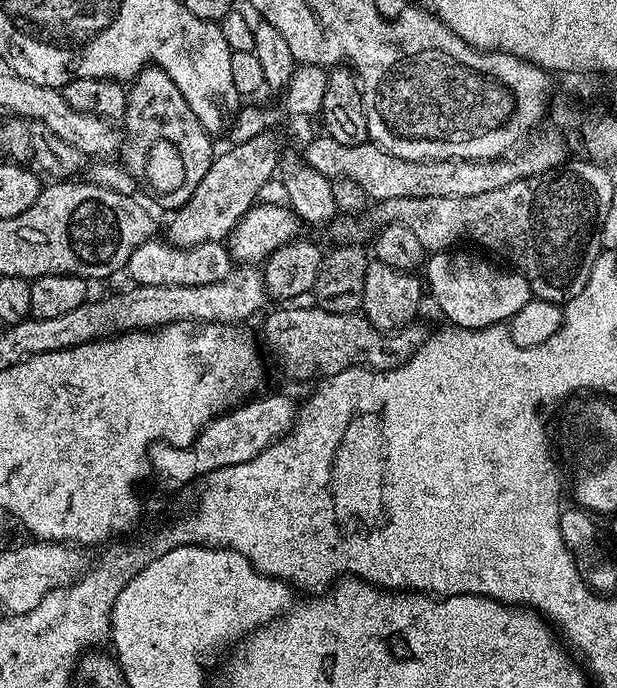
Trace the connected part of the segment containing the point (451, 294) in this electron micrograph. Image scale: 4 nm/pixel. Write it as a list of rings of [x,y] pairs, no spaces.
[[[445,250],[434,252],[427,257],[428,280],[426,276],[426,288],[430,291],[431,299],[436,301],[439,315],[448,319],[449,325],[457,328],[493,328],[495,324],[504,324],[526,302],[534,297],[532,287],[526,282],[526,278],[511,267],[499,268],[491,264],[483,255],[471,256],[468,252],[456,252],[457,250]]]

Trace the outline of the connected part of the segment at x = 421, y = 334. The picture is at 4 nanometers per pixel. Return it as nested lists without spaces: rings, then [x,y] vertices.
[[[280,306],[264,320],[264,340],[280,351],[280,364],[292,380],[308,380],[316,368],[321,377],[333,376],[347,368],[375,368],[385,372],[397,368],[412,357],[413,352],[428,339],[429,329],[413,322],[394,332],[382,333],[363,314],[334,314],[321,308]]]

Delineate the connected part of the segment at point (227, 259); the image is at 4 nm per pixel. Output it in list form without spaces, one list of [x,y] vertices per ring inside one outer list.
[[[153,238],[142,242],[128,259],[127,275],[133,276],[137,285],[146,286],[206,286],[222,282],[230,274],[234,261],[223,243],[206,242],[193,248],[176,248],[163,239]]]

